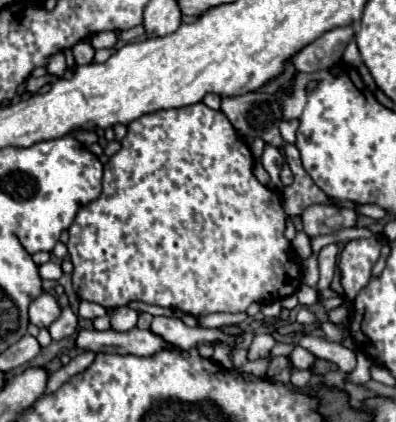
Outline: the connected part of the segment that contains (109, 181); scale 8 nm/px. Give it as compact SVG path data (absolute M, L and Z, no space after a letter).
M198 102L184 108L170 108L146 114L138 120L134 120L128 126L128 134L122 140L122 150L116 152L110 162L104 166L104 190L98 200L86 204L74 224L70 226L68 234L68 252L70 260L74 264L72 272L72 284L76 294L82 300L102 304L104 308L118 308L126 306L130 302L144 302L154 304L162 308L176 308L182 312L188 312L192 316L206 316L210 312L242 312L252 302L272 302L280 300L284 296L290 296L300 286L300 264L290 256L290 244L284 238L284 224L286 216L282 210L280 194L262 186L254 174L252 174L252 152L242 140L242 136L234 130L234 126L224 118L222 112L208 108L206 104Z

